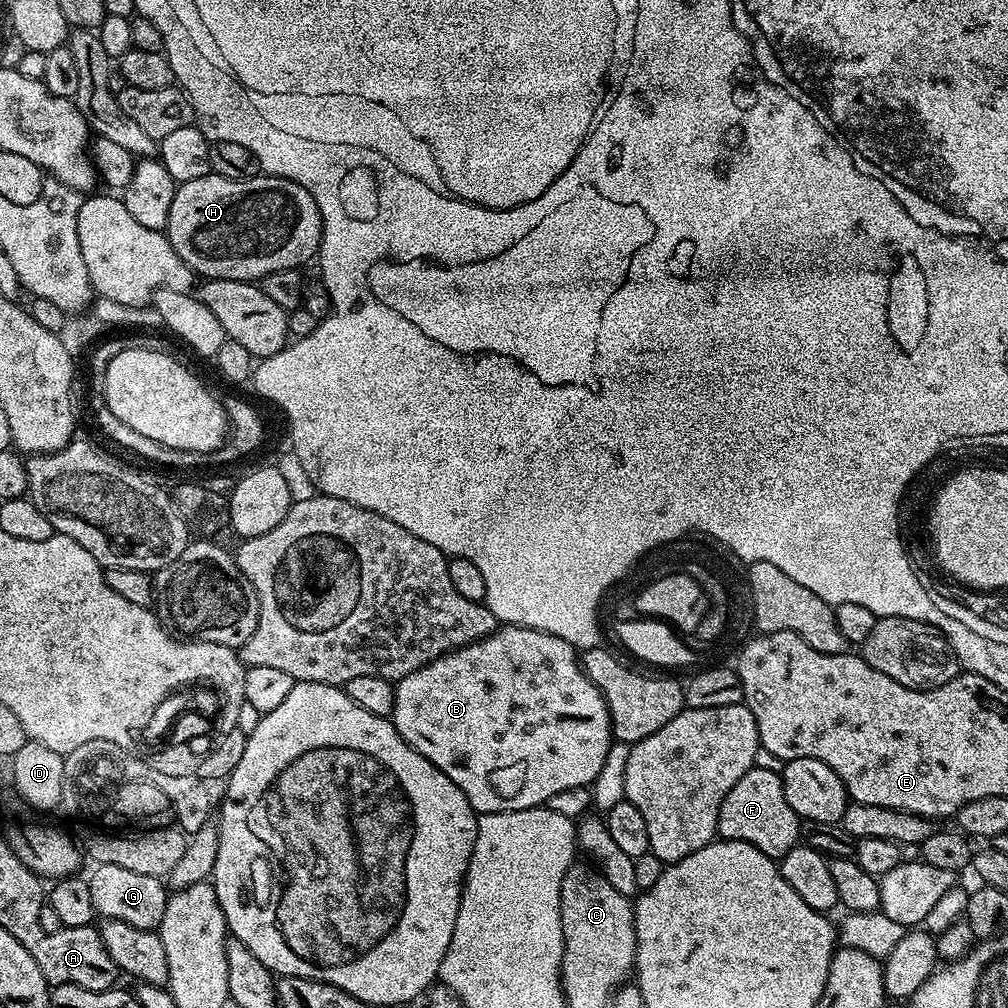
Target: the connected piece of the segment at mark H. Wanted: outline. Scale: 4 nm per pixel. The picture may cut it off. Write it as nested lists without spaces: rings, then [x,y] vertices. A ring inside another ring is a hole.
[[[212,171],[208,176],[194,178],[194,182],[177,184],[174,203],[170,206],[170,218],[168,219],[166,235],[169,242],[174,246],[174,250],[182,258],[182,262],[190,265],[197,277],[209,280],[246,280],[249,282],[259,282],[263,280],[266,274],[274,274],[274,270],[303,269],[303,264],[311,256],[313,259],[319,253],[320,242],[324,239],[324,227],[322,226],[322,218],[320,217],[320,211],[314,202],[314,198],[305,188],[298,186],[298,182],[290,182],[286,178],[278,178],[277,176],[269,176],[267,174],[251,176],[245,180],[235,180],[234,178],[222,178],[216,172]]]

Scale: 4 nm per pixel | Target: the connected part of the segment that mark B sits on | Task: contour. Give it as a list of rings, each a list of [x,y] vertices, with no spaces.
[[[517,624],[497,627],[495,632],[475,640],[473,644],[456,648],[452,652],[447,652],[445,656],[438,657],[434,662],[423,664],[418,670],[395,681],[395,685],[396,697],[390,719],[398,730],[398,734],[402,734],[405,742],[414,746],[414,750],[418,750],[422,758],[434,762],[434,766],[438,766],[438,770],[442,770],[442,774],[446,774],[446,778],[450,778],[450,782],[454,782],[454,786],[458,786],[458,790],[466,794],[470,806],[478,814],[530,810],[547,805],[548,800],[554,798],[554,794],[567,788],[588,788],[592,784],[595,785],[598,781],[598,772],[606,761],[607,751],[610,750],[614,741],[612,723],[604,695],[585,674],[577,648],[570,642],[542,630],[523,628]]]

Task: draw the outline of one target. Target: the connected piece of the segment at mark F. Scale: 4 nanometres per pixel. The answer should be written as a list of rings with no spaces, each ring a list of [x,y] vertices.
[[[751,768],[738,782],[734,782],[734,790],[726,794],[726,802],[722,802],[722,810],[718,814],[718,826],[716,827],[719,839],[722,840],[741,840],[758,850],[762,854],[773,858],[785,856],[792,848],[797,847],[799,838],[802,836],[802,821],[799,816],[790,810],[790,802],[786,802],[784,787],[780,781],[781,773],[774,770]]]

